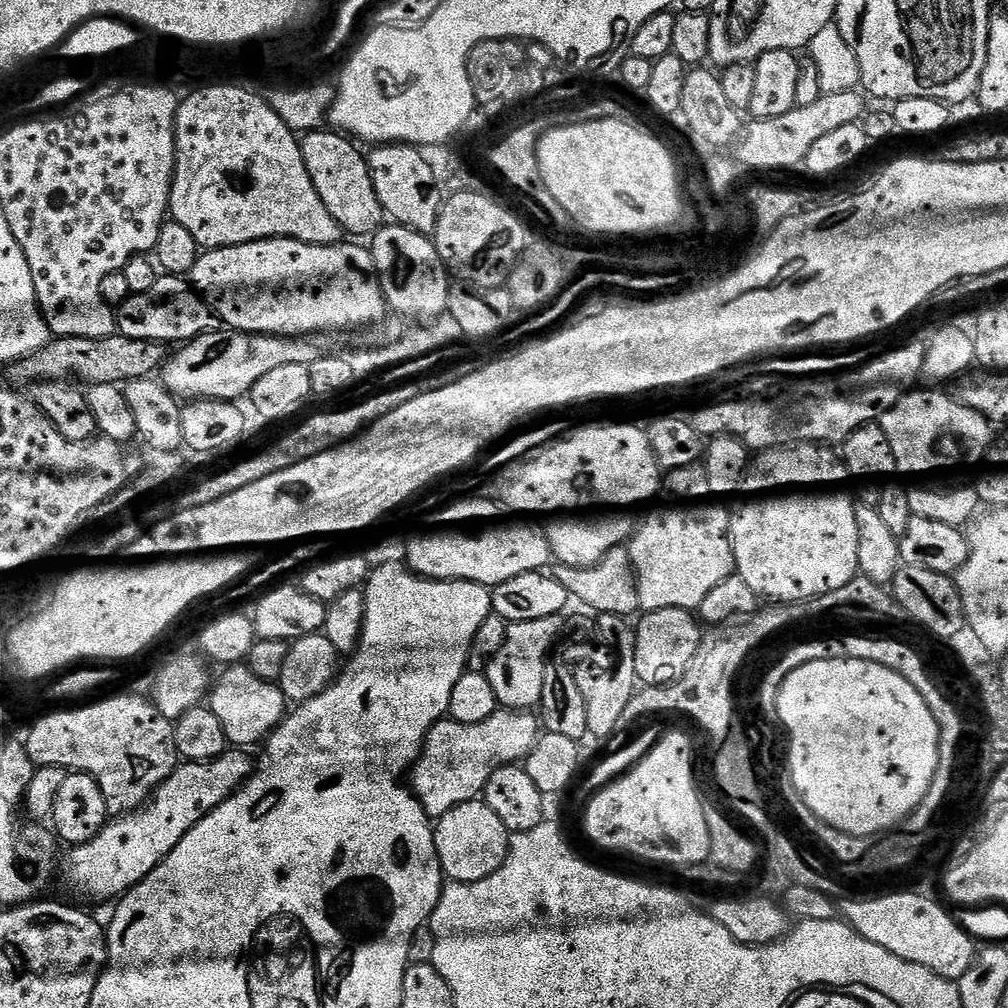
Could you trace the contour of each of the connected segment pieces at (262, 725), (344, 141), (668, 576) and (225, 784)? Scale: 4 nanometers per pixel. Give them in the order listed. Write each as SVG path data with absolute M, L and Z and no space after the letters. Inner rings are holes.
M228 666L221 672L220 681L210 688L210 707L218 722L222 722L222 730L226 730L229 745L259 745L267 741L286 715L286 701L279 687L273 681L258 678L247 666Z
M336 130L326 131L303 133L300 149L306 162L306 174L310 174L310 182L314 182L314 190L318 190L318 198L322 198L322 203L326 205L326 210L330 210L334 222L338 222L338 226L349 237L371 237L386 224L386 213L374 190L368 157L355 148L357 145L347 135Z
M703 463L667 473L662 492L676 497L654 509L641 524L639 521L626 544L636 572L640 607L644 612L667 608L696 610L718 582L726 582L736 572L732 540L728 537L730 512L720 505L723 503L709 498L712 491Z
M229 750L213 760L199 762L184 762L174 769L166 779L156 787L147 804L134 812L126 812L109 819L108 823L94 839L85 844L78 844L67 849L68 857L62 860L62 880L69 884L80 896L89 896L92 900L108 900L119 898L129 892L136 884L144 881L155 868L160 865L182 842L184 835L202 818L206 818L220 805L238 792L248 777L254 771L254 760L247 756L244 750Z

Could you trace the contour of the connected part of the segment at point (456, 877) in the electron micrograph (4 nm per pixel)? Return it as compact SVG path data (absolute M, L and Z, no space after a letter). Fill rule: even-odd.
M477 798L462 802L462 806L454 806L454 810L435 821L434 842L440 870L445 877L458 884L469 884L490 878L494 870L503 866L510 847L510 833L494 810L483 799Z

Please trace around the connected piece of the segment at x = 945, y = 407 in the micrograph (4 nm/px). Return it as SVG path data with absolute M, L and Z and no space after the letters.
M913 390L903 396L878 423L886 430L894 449L896 471L904 476L932 476L956 468L964 459L983 461L993 447L993 425L982 414L970 410L944 390Z

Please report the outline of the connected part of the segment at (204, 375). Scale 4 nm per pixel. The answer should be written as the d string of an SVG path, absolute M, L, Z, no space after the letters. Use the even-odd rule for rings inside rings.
M235 330L202 334L177 347L164 361L162 382L181 401L231 400L247 397L254 382L270 374L277 366L312 364L322 354L319 339L303 336L258 336Z

